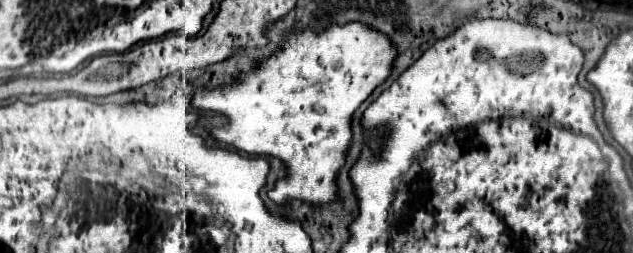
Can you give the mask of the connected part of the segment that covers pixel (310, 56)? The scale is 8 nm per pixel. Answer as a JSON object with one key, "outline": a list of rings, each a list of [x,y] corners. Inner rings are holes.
{"outline":[[[349,23],[349,27],[329,27],[329,31],[321,35],[311,31],[293,35],[293,39],[285,39],[279,53],[285,55],[285,51],[289,51],[289,75],[245,75],[245,79],[239,79],[235,85],[195,93],[193,105],[201,111],[213,111],[227,117],[225,125],[211,129],[213,137],[221,143],[247,151],[249,155],[271,155],[285,161],[289,177],[277,181],[275,189],[269,191],[271,201],[283,203],[285,199],[303,199],[313,205],[325,205],[337,199],[335,173],[341,169],[341,163],[345,163],[345,147],[351,141],[349,119],[371,91],[387,79],[389,63],[393,63],[393,47],[389,47],[381,35],[365,31],[359,23]]]}

